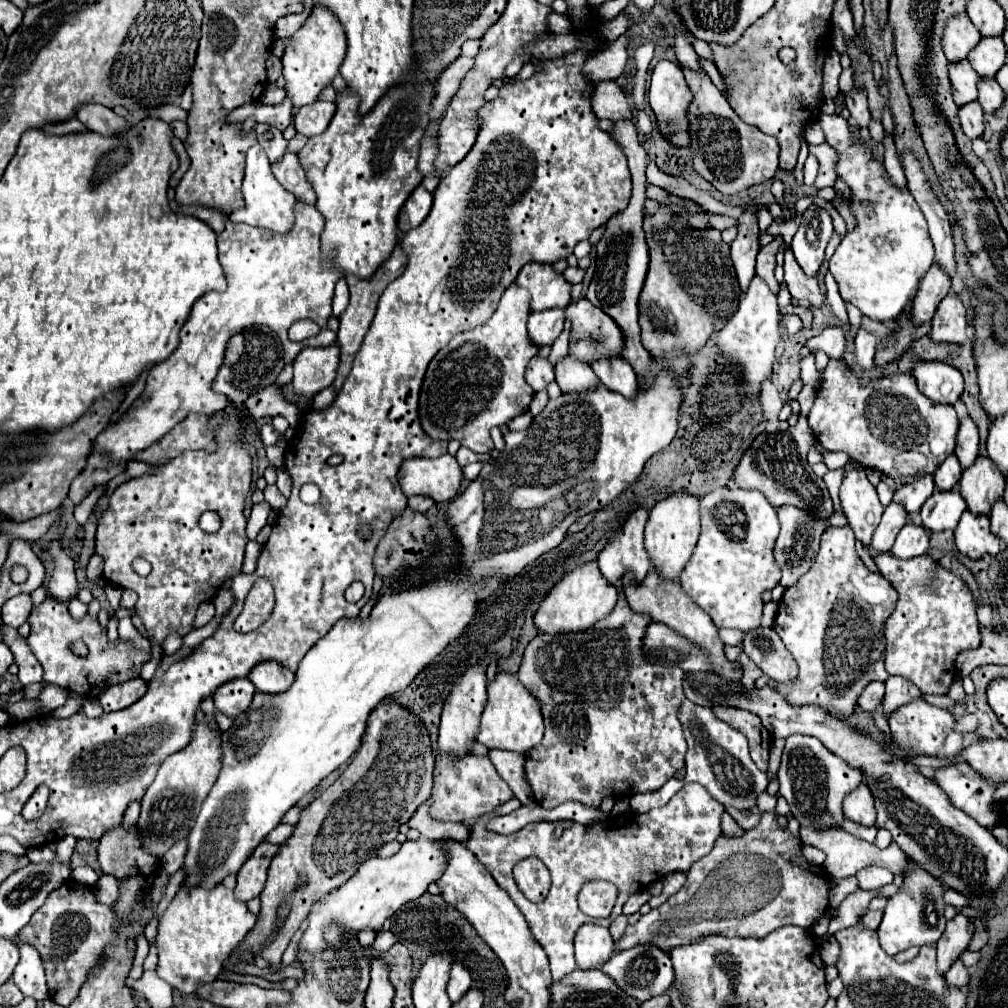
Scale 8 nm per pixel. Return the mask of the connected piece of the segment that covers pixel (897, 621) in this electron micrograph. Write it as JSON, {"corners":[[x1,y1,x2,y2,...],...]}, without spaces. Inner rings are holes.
{"corners":[[888,552,876,556,880,574,896,588,898,602,892,616,886,620,886,670,908,678,922,694,946,694,956,676,954,660,958,652,978,648,980,624,972,604,970,590,960,578,944,570,932,556,910,560,894,558]]}

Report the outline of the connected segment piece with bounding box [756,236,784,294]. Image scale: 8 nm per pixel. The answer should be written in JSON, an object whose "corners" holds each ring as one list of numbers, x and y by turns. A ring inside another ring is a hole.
{"corners":[[774,236,774,240,768,246,760,248,758,258,756,258,756,276,760,276,774,294,778,294,780,290,780,284,774,278,774,268,776,268,776,252,782,244,784,244,782,236]]}

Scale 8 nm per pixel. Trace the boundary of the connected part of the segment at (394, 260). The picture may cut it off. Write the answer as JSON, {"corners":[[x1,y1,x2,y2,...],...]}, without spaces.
{"corners":[[396,246,396,250,392,252,392,256,378,268,378,272,370,278,370,280,358,280,358,278,352,278,348,276,348,286,350,286,350,304,346,308,346,312,340,316,340,330,338,330,338,346,340,346,340,366,338,366,338,372,336,372,336,378,334,378,334,392,340,392,350,368,352,368,352,362,354,362,354,356,362,344,362,338,364,334,368,332,370,328,370,322,374,318,374,312,376,312,376,304,378,304,378,298,380,294,384,292,384,288,394,280,398,278,402,272,404,272,404,264,406,258,402,254,402,250]]}

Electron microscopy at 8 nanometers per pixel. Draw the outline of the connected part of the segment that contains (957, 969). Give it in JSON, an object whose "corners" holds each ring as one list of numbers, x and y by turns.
{"corners":[[956,960,952,964,952,968,946,972,946,984,952,986,952,988,962,988,962,986,968,984,968,980,970,980,968,970,966,970,966,966,960,960]]}

